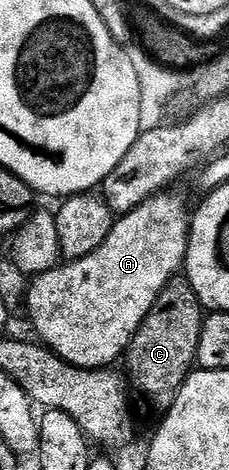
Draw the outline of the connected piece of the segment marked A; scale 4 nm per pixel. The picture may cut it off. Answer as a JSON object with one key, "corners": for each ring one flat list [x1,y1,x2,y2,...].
{"corners":[[160,194,152,196,141,206,116,219,111,232,100,248,86,256,72,259,50,272,36,275,30,282,31,293,27,304,39,330,42,343,56,352,62,360,68,360,78,368,106,369,115,359,122,357,131,346,135,331,143,325,144,318,155,307,155,300,172,283,175,271,184,267,187,259,187,245,191,235,190,219,183,216,183,200,179,196]]}

